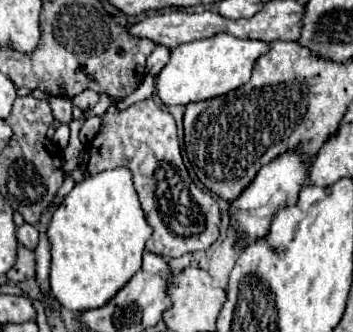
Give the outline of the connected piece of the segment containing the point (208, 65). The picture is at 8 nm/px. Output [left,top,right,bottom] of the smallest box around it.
[156,33,268,105]

